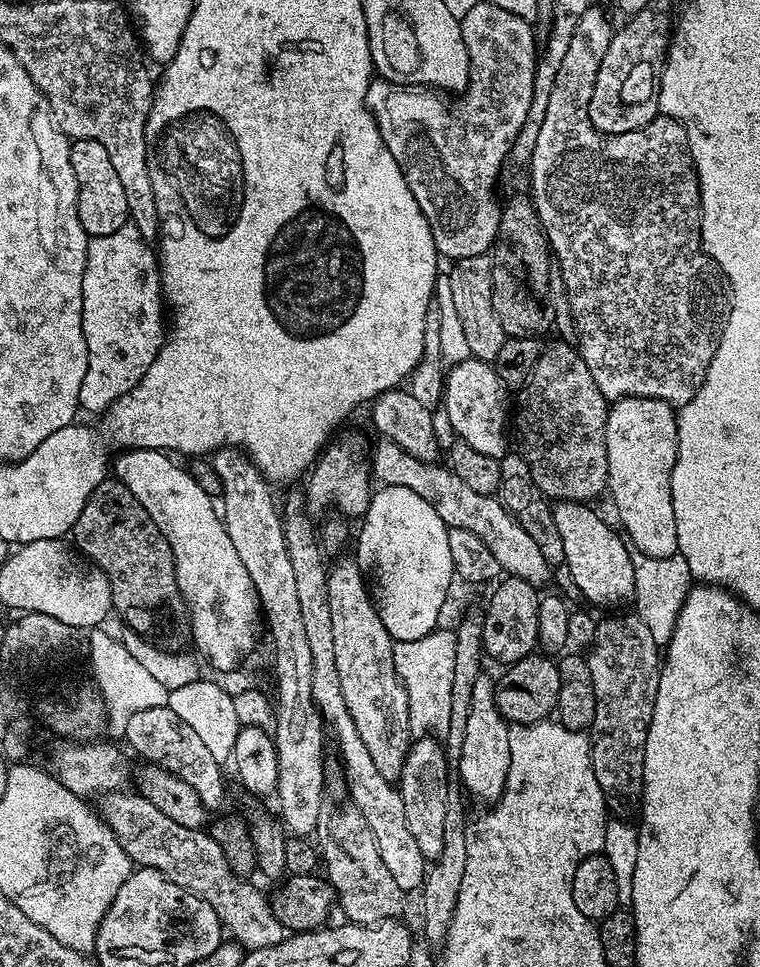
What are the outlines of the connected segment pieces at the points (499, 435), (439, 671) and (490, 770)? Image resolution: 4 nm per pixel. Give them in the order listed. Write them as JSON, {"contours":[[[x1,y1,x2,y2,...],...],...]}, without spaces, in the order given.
{"contours":[[[473,358,455,365,447,373,446,392,449,397,456,396,455,411,464,412,463,439,482,442,484,452,497,458,510,451,510,396,498,378,495,367,489,361]],[[444,626,437,627,436,631,426,634,422,638,418,638,414,642,396,642,392,646,392,657,394,658,394,666,396,667,396,673,398,678,404,684,404,689,408,695,408,727,412,729,413,733,420,734,425,730,432,730,428,728,443,729,445,725,450,722,450,698,451,698,451,683,454,677,454,654,455,654,455,631,444,629]],[[481,674,470,693,469,714,466,717,466,736,463,739,462,756,458,762,458,780,465,793,473,792,480,800,499,800,506,786,506,774,510,766,509,721,496,705,496,680]]]}

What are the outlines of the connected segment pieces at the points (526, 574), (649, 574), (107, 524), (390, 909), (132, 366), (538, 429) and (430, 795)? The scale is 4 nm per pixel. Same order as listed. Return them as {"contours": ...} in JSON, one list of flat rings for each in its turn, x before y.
{"contours":[[[380,438,377,441,376,449,370,452,370,472,375,479,376,476,380,479,381,485,406,486,406,490,414,490,418,498,426,498,426,502,434,506,438,518,442,518,449,528,461,527,482,538,490,554,498,558,501,569,507,575,517,576,537,586,547,582,550,565,542,558,542,550,538,550,534,538,530,538,530,534,518,526,518,522,496,496,477,494,475,490,470,490,470,486,466,486,466,482,462,482,462,478,458,478,458,474,454,474,443,463,414,458,414,454,406,454,406,450,402,450,402,446,393,440]],[[637,548,631,549,631,556,634,566,634,590,636,591,635,615,640,616,642,622,646,622,656,645,666,646,674,632,676,619,682,610,684,600,688,597,688,589,693,583,692,568,688,565,691,564,689,557,677,550,673,556,654,558,642,554,642,550]],[[105,478,82,506,70,536,75,547,107,574,115,615,120,615,131,631,147,637,148,632,185,623,186,609,176,585,170,546,126,485]],[[326,800,319,808,314,833,328,882,336,890,338,906,349,923,376,925,378,921,395,919,402,908,404,893,378,853,373,831,361,812,351,804,342,806]],[[125,226,114,230,114,234,106,234,102,238,92,238,88,242,88,261,86,262,86,270,82,278,82,330,86,338,86,346,88,347,88,365,86,366,86,378,82,378,82,390,80,391,80,408,83,411,97,412,103,414,107,412,109,406,122,394,126,394,133,386,142,378,142,374,146,374,146,370,150,370,150,362,154,362,154,358,160,352,166,339,166,316,164,320,164,308,162,303,162,289,160,287,160,266,158,256,155,251,152,252,149,247,149,241,142,238,142,234,133,226]],[[560,342,564,344,552,344,543,349,538,358,538,362,534,366,534,370,530,374,530,378,526,378,524,387,519,389,514,396,514,432,520,435,520,445,518,451,521,456,526,458,526,462,530,466,530,474,532,481,538,486,538,490,543,492,549,501,557,502,561,500,577,500,583,502,592,502,595,496,605,495,608,487,608,447,606,446,606,418,610,407,609,401,604,399,602,390,598,390,598,386,594,382,594,378,590,374,590,370,586,366,586,362,581,358,579,351,571,343]],[[424,734,411,741,406,762,400,771,398,787,402,806,406,810,406,826,410,826,410,834,414,842,418,842,418,850,424,855,425,861,433,862,442,852,450,773,443,743,428,736,431,735]]]}

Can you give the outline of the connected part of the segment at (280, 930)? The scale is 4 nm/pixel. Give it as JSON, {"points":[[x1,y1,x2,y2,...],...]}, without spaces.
{"points":[[117,790,103,793,99,797,98,815,108,825,109,830,116,835,122,850,126,850,133,865,158,870,170,882,182,886,190,894,202,897,212,907,214,914,218,914,223,931,227,935,229,932,232,935,229,937,245,950,274,946,285,940,286,929,282,926,282,922,278,922,278,918,274,918,269,897,263,896,251,884,253,882,251,879,234,874,234,870,230,870,230,866,226,862,226,854,222,854,218,842,214,842,214,838,209,836,207,831,178,826,178,822,174,822,174,818,166,818,166,814,162,814,162,810,158,810,158,806,154,806,154,802,150,802,135,791,132,791,133,793,128,791]]}

